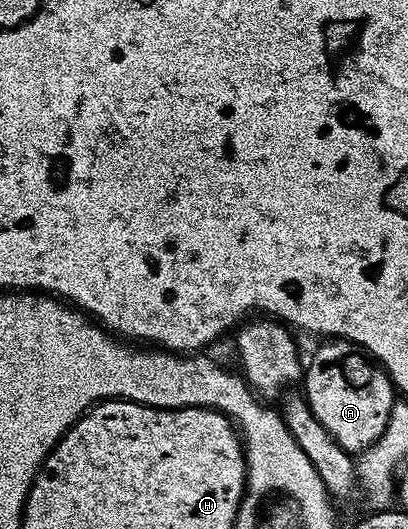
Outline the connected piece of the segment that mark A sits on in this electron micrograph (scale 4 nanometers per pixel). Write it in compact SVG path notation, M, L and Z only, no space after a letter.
M332 338L321 344L324 345L313 354L312 361L309 364L307 361L303 369L302 395L308 401L314 418L318 418L318 422L330 430L338 446L350 454L356 454L368 445L375 444L384 432L390 411L387 394L380 392L385 381L377 365L352 341Z

